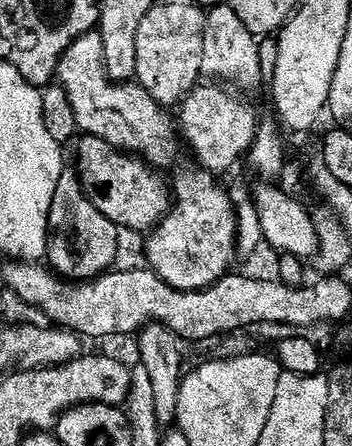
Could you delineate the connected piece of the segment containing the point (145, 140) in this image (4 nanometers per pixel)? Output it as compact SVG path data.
M100 30L88 31L69 46L59 61L56 78L59 86L67 93L71 107L75 109L78 132L99 137L118 151L136 153L154 169L169 167L176 161L182 144L179 142L179 127L174 116L172 119L169 116L172 114L156 103L151 93L147 93L147 89L143 89L140 83L114 83L109 78Z

